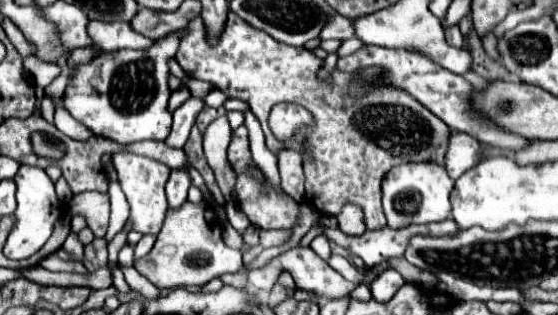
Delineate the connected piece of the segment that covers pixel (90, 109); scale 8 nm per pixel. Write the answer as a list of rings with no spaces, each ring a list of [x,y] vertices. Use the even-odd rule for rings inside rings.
[[[180,30],[146,50],[104,52],[96,58],[96,64],[76,64],[62,96],[64,108],[92,134],[116,140],[118,144],[166,140],[172,124],[172,114],[166,110],[170,98],[168,60],[176,54],[176,36],[180,36]]]

